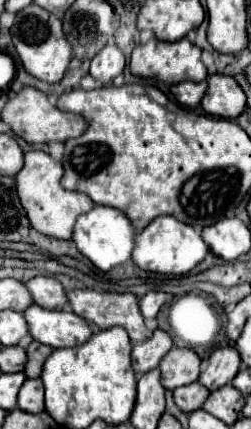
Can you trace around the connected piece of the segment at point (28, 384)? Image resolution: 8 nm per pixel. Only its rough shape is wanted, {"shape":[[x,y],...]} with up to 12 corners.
{"shape":[[27,379],[17,395],[17,407],[39,413],[43,405],[43,385]]}

